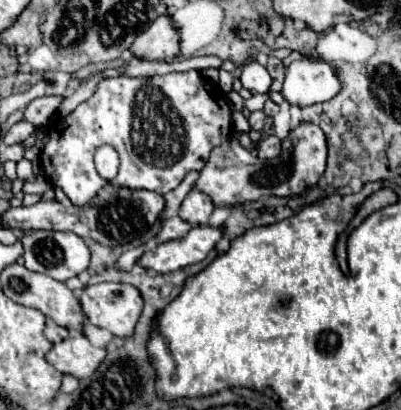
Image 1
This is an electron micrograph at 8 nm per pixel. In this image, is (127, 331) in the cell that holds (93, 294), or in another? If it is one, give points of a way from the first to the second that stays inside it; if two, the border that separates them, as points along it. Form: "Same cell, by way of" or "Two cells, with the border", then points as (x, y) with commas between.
Same cell, by way of (110, 312), (122, 329)

